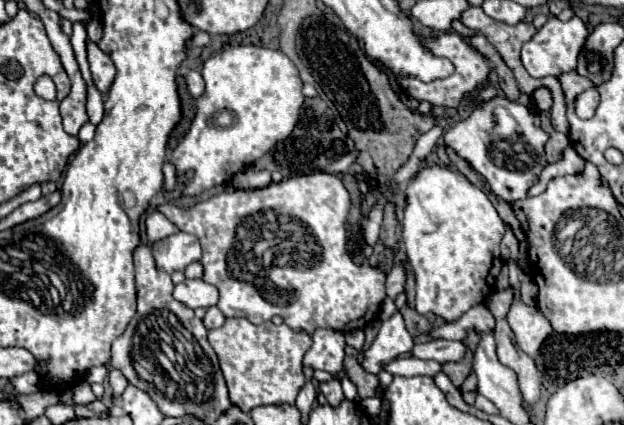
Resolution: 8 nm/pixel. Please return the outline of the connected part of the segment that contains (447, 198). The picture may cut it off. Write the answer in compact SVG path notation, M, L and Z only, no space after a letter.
M444 166L422 168L416 180L406 188L406 210L402 220L402 242L408 262L416 276L416 312L436 314L446 322L462 318L472 306L480 306L494 292L500 274L500 240L504 236L504 222L486 198L486 194L472 186L466 176Z

